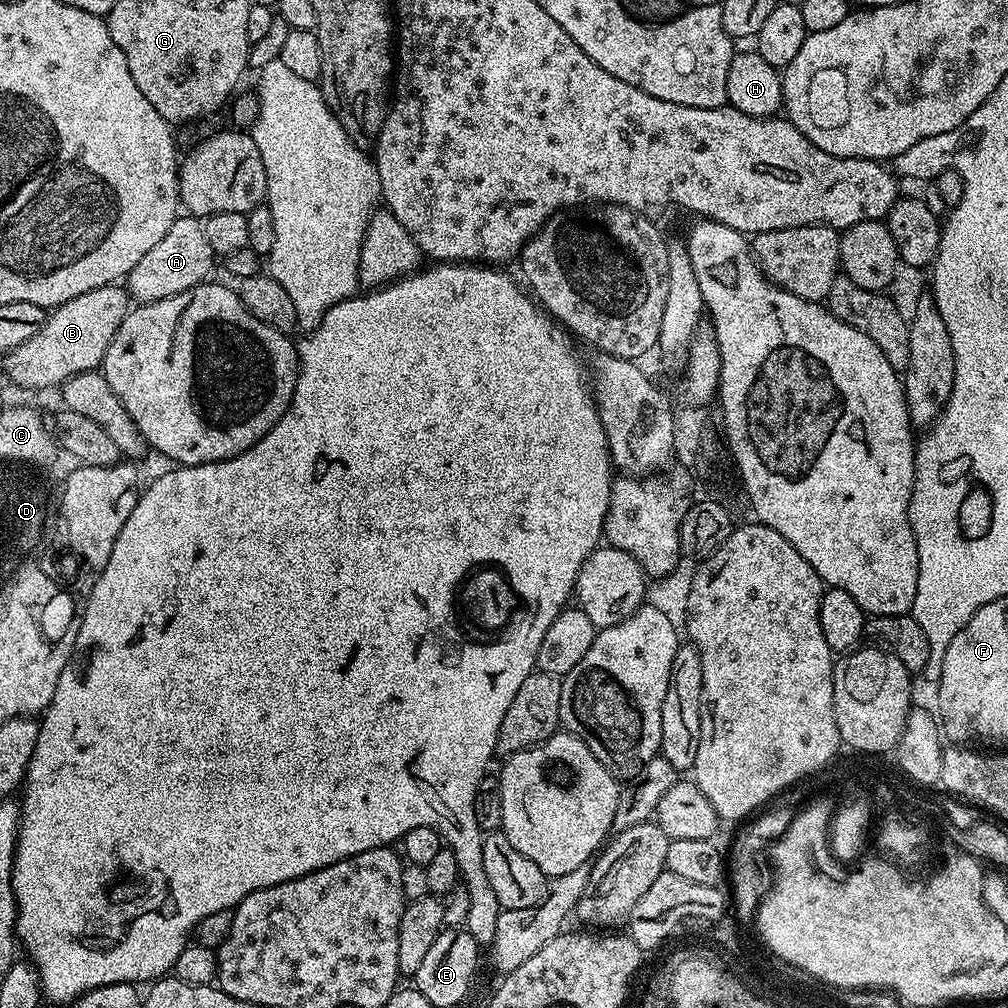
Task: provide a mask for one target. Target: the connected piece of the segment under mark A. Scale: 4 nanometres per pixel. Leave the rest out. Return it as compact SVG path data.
M177 215L174 226L166 230L162 242L157 242L138 261L138 266L128 272L126 291L133 301L140 304L158 302L162 298L182 294L182 290L190 290L211 277L208 275L212 272L212 260L214 261L214 254L210 250L210 242L206 242L203 223L193 215Z

